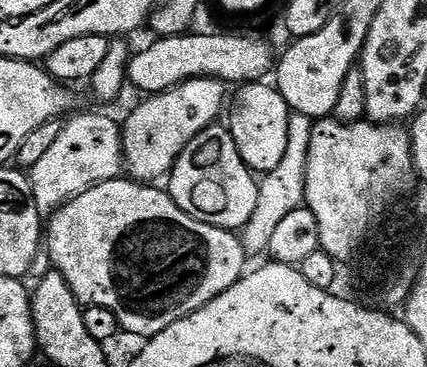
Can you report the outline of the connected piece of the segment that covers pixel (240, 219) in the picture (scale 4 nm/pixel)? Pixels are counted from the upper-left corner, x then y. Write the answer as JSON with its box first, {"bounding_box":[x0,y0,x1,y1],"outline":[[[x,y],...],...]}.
{"bounding_box":[167,125,259,232],"outline":[[[228,125],[208,126],[187,144],[168,175],[167,193],[195,220],[203,220],[224,230],[240,232],[251,220],[259,200],[259,182],[254,171],[239,156]]]}

